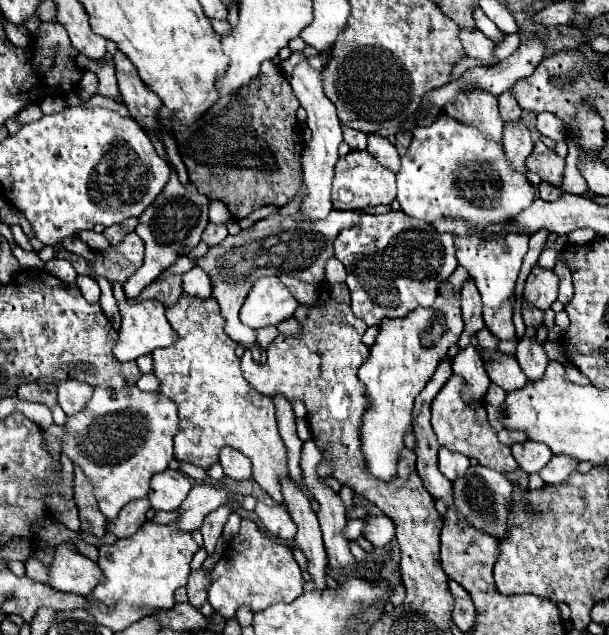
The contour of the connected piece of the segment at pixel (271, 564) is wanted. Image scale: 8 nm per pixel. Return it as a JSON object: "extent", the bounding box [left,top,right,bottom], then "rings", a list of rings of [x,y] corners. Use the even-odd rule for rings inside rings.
{"extent":[209,520,303,618],"rings":[[[251,520],[241,522],[239,534],[231,540],[225,556],[211,572],[209,602],[223,618],[233,618],[241,604],[251,604],[253,612],[261,612],[277,602],[293,602],[303,592],[301,568],[291,550],[263,534]]]}

